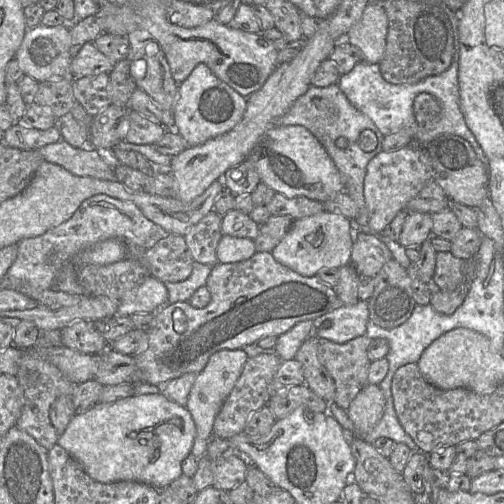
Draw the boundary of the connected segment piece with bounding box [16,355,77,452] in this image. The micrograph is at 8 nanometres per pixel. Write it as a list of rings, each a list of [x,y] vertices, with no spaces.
[[[23,355],[20,359],[16,378],[24,393],[24,404],[17,427],[32,436],[49,452],[59,438],[50,420],[50,408],[60,396],[72,396],[77,384],[68,380],[56,366],[37,356],[30,355]]]

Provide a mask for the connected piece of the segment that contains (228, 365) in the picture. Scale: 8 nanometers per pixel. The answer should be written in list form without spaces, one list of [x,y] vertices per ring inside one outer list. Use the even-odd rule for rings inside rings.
[[[243,349],[220,350],[211,355],[205,368],[196,375],[185,407],[196,426],[196,436],[191,450],[195,458],[200,459],[206,455],[207,445],[213,437],[215,418],[239,379],[248,358]]]

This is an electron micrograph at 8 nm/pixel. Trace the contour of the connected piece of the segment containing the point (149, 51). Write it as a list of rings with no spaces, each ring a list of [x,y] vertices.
[[[135,30],[127,35],[130,52],[127,59],[132,62],[145,62],[143,77],[136,85],[145,91],[164,111],[163,126],[166,130],[174,128],[174,107],[177,101],[178,85],[174,81],[167,59],[158,42],[146,30]]]

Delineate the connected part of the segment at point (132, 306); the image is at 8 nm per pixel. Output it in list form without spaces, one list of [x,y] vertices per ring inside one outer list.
[[[148,276],[135,291],[131,291],[119,303],[115,316],[130,317],[137,313],[155,313],[167,303],[165,284]]]

